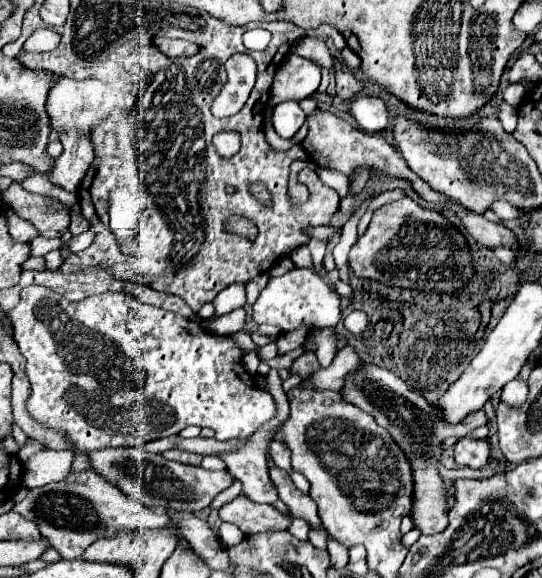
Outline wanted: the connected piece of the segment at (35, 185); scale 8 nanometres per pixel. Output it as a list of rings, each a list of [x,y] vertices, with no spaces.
[[[30,168],[30,172],[32,172],[32,176],[26,176],[26,180],[20,182],[24,190],[34,192],[34,194],[40,194],[40,196],[46,196],[46,198],[54,198],[54,200],[58,200],[62,204],[68,204],[68,206],[78,202],[78,194],[66,192],[60,186],[50,184],[48,178],[42,172],[38,172],[36,168]]]

